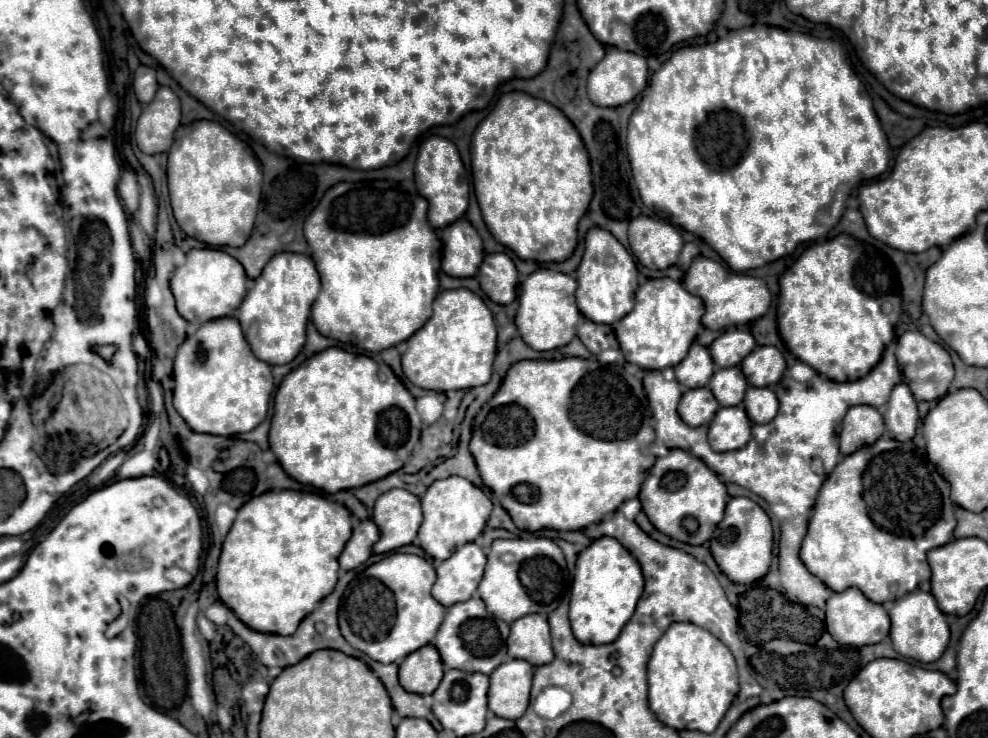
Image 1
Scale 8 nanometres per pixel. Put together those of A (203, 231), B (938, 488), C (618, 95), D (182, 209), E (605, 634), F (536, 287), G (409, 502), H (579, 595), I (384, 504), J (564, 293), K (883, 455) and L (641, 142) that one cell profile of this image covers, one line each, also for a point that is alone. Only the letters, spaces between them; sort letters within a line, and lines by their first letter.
A D
B K
C
E H
F J
G I
L

